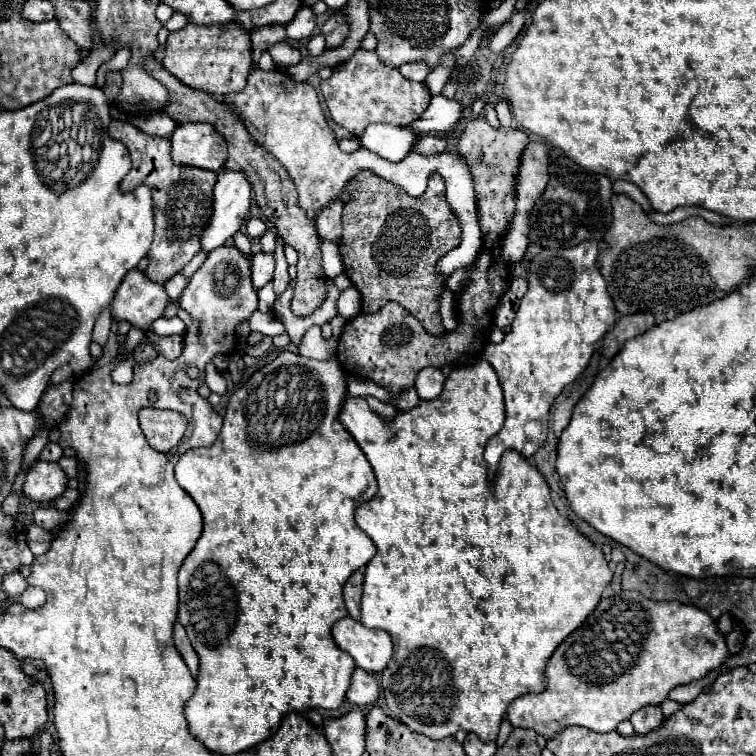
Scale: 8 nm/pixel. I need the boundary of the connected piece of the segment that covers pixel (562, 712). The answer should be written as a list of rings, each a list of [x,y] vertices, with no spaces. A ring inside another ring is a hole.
[[[621,591],[621,595],[601,599],[583,625],[563,639],[547,661],[545,691],[515,699],[507,709],[507,719],[513,727],[533,729],[547,739],[567,725],[581,725],[595,733],[609,733],[637,709],[659,705],[671,689],[697,681],[711,669],[721,669],[727,657],[729,649],[725,635],[719,633],[717,623],[705,609],[683,605],[679,601],[651,601],[639,591]]]

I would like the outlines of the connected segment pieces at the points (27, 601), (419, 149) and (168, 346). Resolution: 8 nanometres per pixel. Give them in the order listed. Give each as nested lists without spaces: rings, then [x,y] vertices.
[[[27,587],[19,595],[19,601],[29,609],[37,609],[37,607],[41,607],[45,603],[45,591],[41,591],[39,587]]]
[[[419,135],[419,143],[413,147],[415,153],[419,155],[431,155],[431,153],[443,153],[445,151],[445,141],[435,137],[435,135]]]
[[[149,333],[149,343],[157,349],[157,353],[165,355],[167,359],[177,359],[183,351],[183,337],[181,335],[157,335]]]

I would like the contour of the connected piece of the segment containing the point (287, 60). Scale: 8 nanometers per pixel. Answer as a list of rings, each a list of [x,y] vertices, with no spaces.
[[[285,41],[269,47],[269,53],[271,53],[273,61],[275,61],[279,67],[283,67],[283,69],[289,69],[289,67],[293,67],[293,65],[297,65],[297,63],[301,61],[299,49],[295,49],[293,45],[289,45],[289,43],[285,43]]]

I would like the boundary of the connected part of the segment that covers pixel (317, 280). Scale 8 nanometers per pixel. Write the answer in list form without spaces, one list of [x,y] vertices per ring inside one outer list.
[[[153,57],[147,59],[145,65],[147,65],[147,71],[169,89],[171,99],[169,99],[169,105],[165,107],[165,113],[175,123],[187,123],[187,121],[211,123],[225,137],[227,147],[229,147],[229,157],[227,157],[225,169],[241,169],[241,171],[245,171],[247,179],[253,185],[257,205],[261,207],[265,217],[275,225],[275,229],[283,237],[283,241],[287,245],[291,245],[299,253],[297,285],[295,285],[295,295],[293,295],[293,301],[291,301],[291,311],[295,315],[299,315],[299,317],[311,315],[317,307],[321,307],[321,303],[327,297],[327,275],[323,273],[323,267],[321,267],[321,247],[319,247],[319,233],[317,233],[315,221],[309,219],[303,209],[299,209],[295,185],[287,177],[285,169],[273,159],[273,155],[269,155],[263,147],[259,147],[259,145],[255,145],[251,141],[251,135],[247,133],[243,123],[235,117],[235,113],[221,99],[183,85],[177,77],[173,77],[169,71],[163,69],[161,61],[157,61]]]

